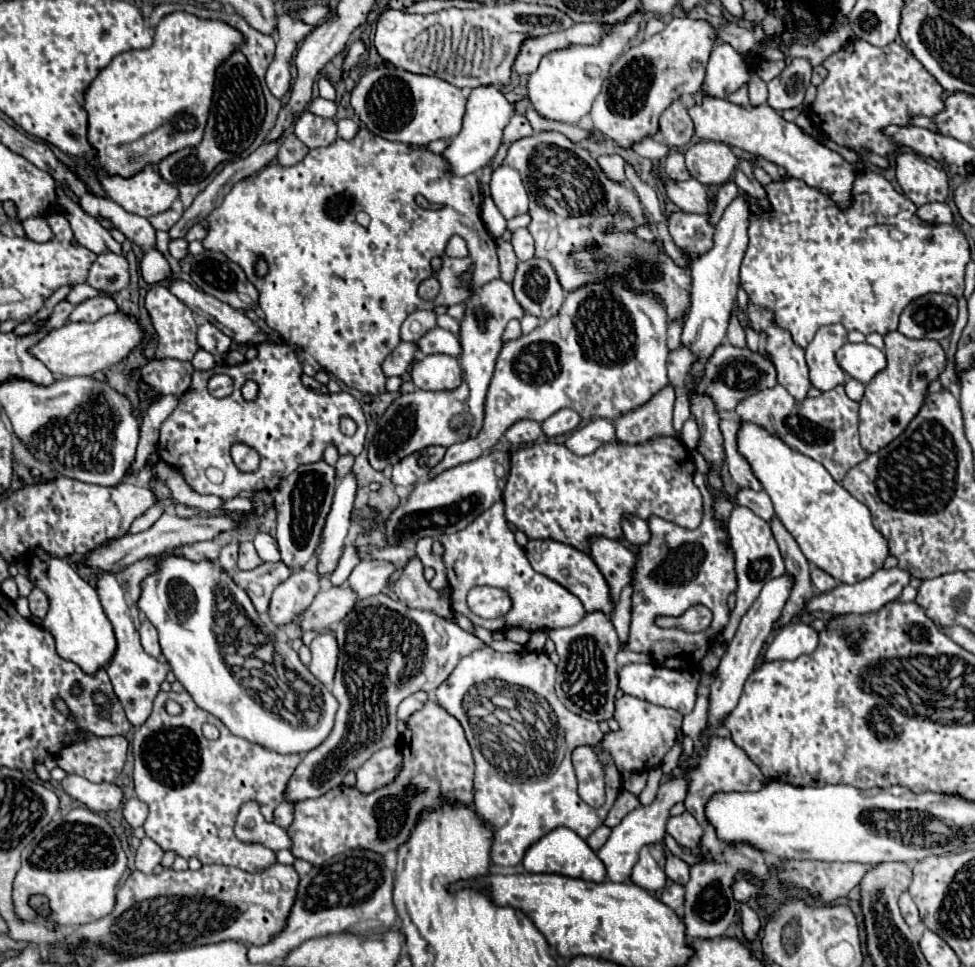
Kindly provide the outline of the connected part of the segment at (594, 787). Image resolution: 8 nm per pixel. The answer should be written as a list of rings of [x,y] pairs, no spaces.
[[[580,746],[572,752],[572,762],[578,776],[580,798],[590,806],[600,808],[604,804],[604,768],[600,766],[596,752]]]

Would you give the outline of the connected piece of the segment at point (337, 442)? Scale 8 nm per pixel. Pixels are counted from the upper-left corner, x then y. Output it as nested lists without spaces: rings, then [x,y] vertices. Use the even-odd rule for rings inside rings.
[[[260,344],[258,346],[258,356],[252,362],[242,362],[236,366],[216,366],[214,370],[208,372],[194,372],[192,376],[192,384],[188,388],[186,394],[180,396],[176,410],[164,420],[162,428],[160,428],[160,442],[158,442],[158,456],[174,466],[184,480],[190,484],[192,490],[196,490],[198,494],[214,494],[220,496],[222,500],[230,500],[234,498],[240,490],[276,490],[280,480],[288,478],[298,466],[304,464],[314,464],[324,460],[324,450],[334,444],[338,454],[350,454],[350,456],[358,456],[364,448],[364,438],[366,438],[366,418],[364,412],[360,408],[360,404],[354,400],[354,396],[350,396],[348,392],[338,392],[338,394],[318,394],[312,390],[306,390],[306,386],[302,384],[302,364],[296,358],[296,352],[288,346],[288,344]],[[224,372],[234,380],[234,392],[226,398],[214,398],[208,394],[206,384],[210,380],[210,376]],[[246,380],[254,380],[260,386],[260,394],[254,402],[246,402],[240,396],[240,386]],[[342,416],[350,416],[356,424],[358,430],[354,436],[344,436],[338,428],[338,420]],[[232,444],[246,444],[250,448],[254,448],[260,454],[260,466],[254,472],[242,472],[234,466],[234,460],[230,458],[230,448]],[[214,466],[224,470],[226,478],[222,482],[222,486],[212,484],[206,478],[206,470]]]

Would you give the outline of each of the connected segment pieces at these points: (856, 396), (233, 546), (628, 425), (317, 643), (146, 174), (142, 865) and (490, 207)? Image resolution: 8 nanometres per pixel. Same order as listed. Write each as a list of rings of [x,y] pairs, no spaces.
[[[848,378],[848,380],[846,380],[846,394],[848,394],[852,400],[862,400],[864,390],[866,390],[866,386],[864,386],[862,382],[858,382],[858,380],[854,380],[854,378]]]
[[[232,540],[230,544],[226,544],[222,550],[220,550],[220,566],[228,572],[236,572],[236,560],[238,560],[238,548],[240,548],[240,542],[238,540]]]
[[[666,384],[648,402],[644,402],[642,406],[638,406],[614,420],[616,438],[620,442],[636,444],[636,442],[646,442],[648,438],[654,438],[660,434],[676,436],[674,428],[672,428],[674,402],[676,402],[674,386]]]
[[[320,634],[310,644],[312,650],[312,662],[308,664],[308,670],[326,686],[330,688],[334,682],[336,672],[336,660],[338,660],[338,646],[336,638],[332,634]]]
[[[152,168],[142,170],[130,180],[106,176],[102,178],[102,186],[108,196],[126,212],[144,218],[170,210],[172,202],[178,198],[178,188],[164,182]]]
[[[142,838],[142,844],[136,852],[136,868],[144,874],[152,874],[152,870],[160,864],[164,852],[160,850],[160,846],[156,846],[156,842],[152,842],[150,838]]]
[[[486,194],[484,200],[482,200],[482,218],[484,218],[484,224],[488,226],[488,232],[494,238],[498,238],[506,230],[506,220],[500,214],[500,210],[496,208],[494,200],[490,198],[490,194]]]

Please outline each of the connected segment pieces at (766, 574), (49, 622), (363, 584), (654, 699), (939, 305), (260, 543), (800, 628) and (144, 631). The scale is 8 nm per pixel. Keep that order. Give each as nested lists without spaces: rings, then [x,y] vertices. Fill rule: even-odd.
[[[736,506],[734,512],[730,514],[728,520],[728,536],[730,536],[730,546],[736,554],[736,576],[738,576],[738,590],[736,590],[736,608],[730,614],[730,622],[724,628],[724,640],[730,642],[740,618],[746,614],[746,610],[752,606],[752,602],[758,598],[762,586],[766,582],[770,582],[772,578],[778,578],[780,574],[784,574],[784,560],[780,556],[778,544],[770,532],[770,524],[766,520],[762,520],[760,516],[756,516],[752,510],[744,508],[744,506]]]
[[[36,550],[28,574],[50,600],[50,610],[42,620],[42,628],[54,636],[56,652],[64,660],[78,664],[86,674],[96,674],[100,668],[106,668],[116,652],[116,636],[102,610],[96,590],[84,582],[66,560],[52,558],[42,550]]]
[[[364,560],[348,578],[348,586],[356,590],[358,598],[368,598],[386,590],[390,576],[398,570],[396,564],[386,560]]]
[[[628,664],[620,668],[618,674],[618,686],[624,690],[624,694],[648,700],[652,704],[678,710],[680,714],[690,714],[696,704],[696,688],[698,688],[700,672],[688,672],[688,670],[670,670],[658,664]]]
[[[926,294],[904,308],[904,312],[900,314],[898,332],[916,340],[950,338],[956,316],[958,308],[954,296]]]
[[[258,532],[256,538],[254,538],[254,546],[256,546],[258,556],[264,562],[278,562],[280,560],[280,552],[278,552],[276,541],[268,532]]]
[[[792,622],[784,626],[766,650],[766,662],[796,660],[802,654],[810,654],[818,644],[818,634],[806,622]]]
[[[142,620],[138,632],[140,632],[140,640],[142,640],[144,650],[146,650],[150,656],[158,658],[158,656],[162,654],[162,650],[160,650],[160,644],[158,644],[158,632],[156,632],[156,628],[154,628],[148,620]]]

